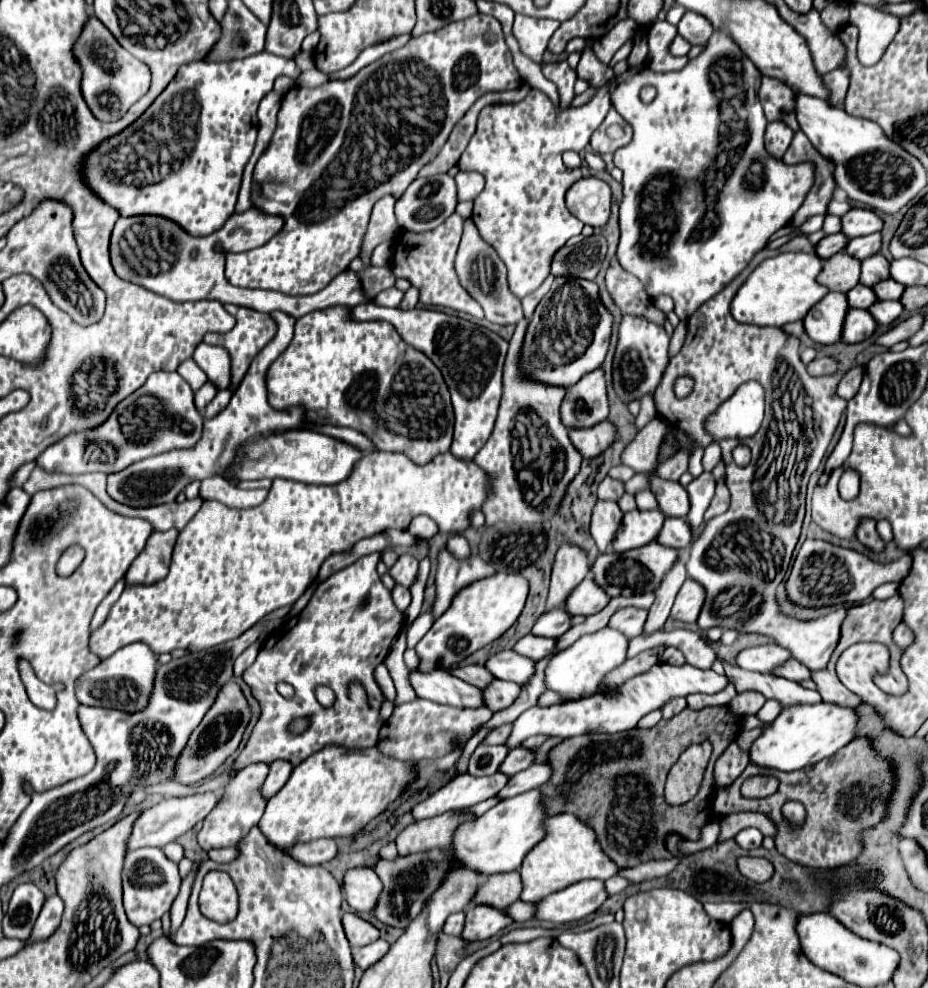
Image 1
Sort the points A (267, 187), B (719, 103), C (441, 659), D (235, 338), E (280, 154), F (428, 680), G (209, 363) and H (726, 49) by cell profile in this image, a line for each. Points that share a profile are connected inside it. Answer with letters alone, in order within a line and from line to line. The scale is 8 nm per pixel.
A E
B H
C
D
F
G

